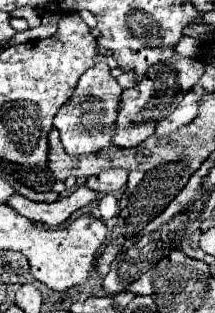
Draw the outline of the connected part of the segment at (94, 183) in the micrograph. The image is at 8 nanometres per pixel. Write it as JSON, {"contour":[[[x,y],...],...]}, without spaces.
{"contour":[[[106,169],[104,173],[98,173],[96,177],[86,179],[86,187],[96,191],[98,195],[118,191],[118,189],[126,187],[126,183],[128,183],[128,171],[124,171],[124,169]]]}

